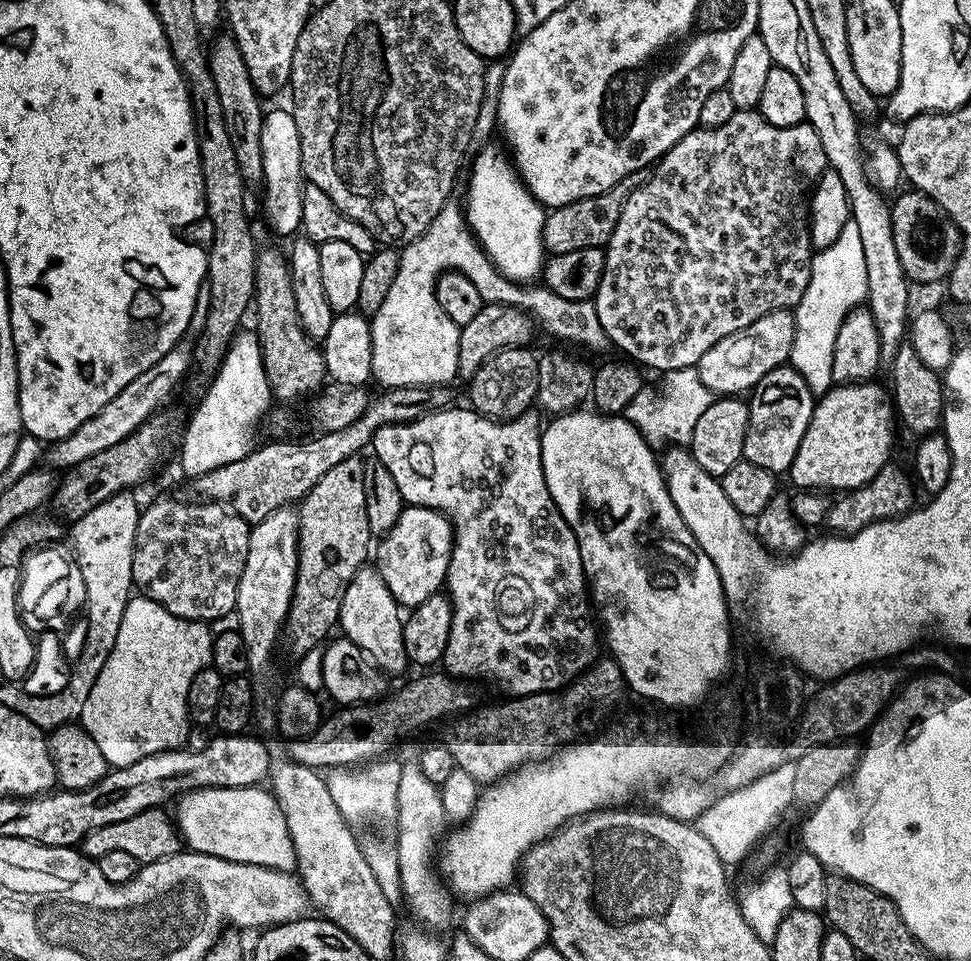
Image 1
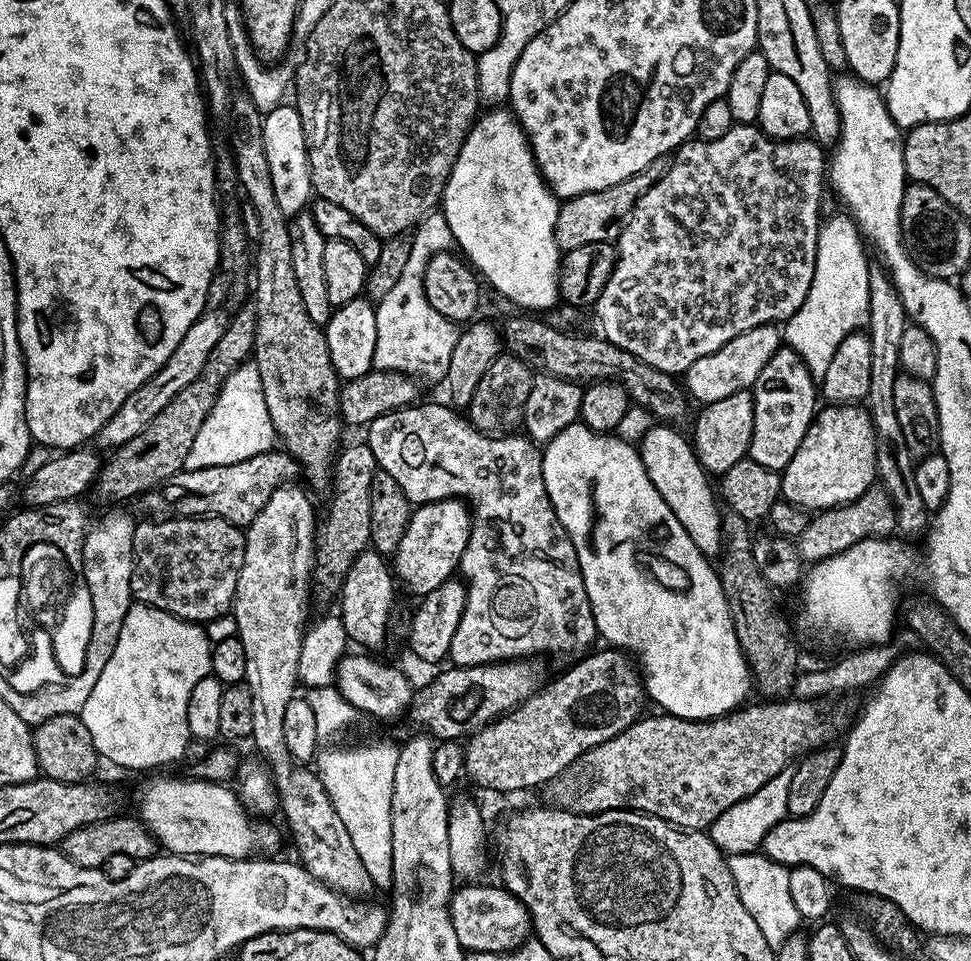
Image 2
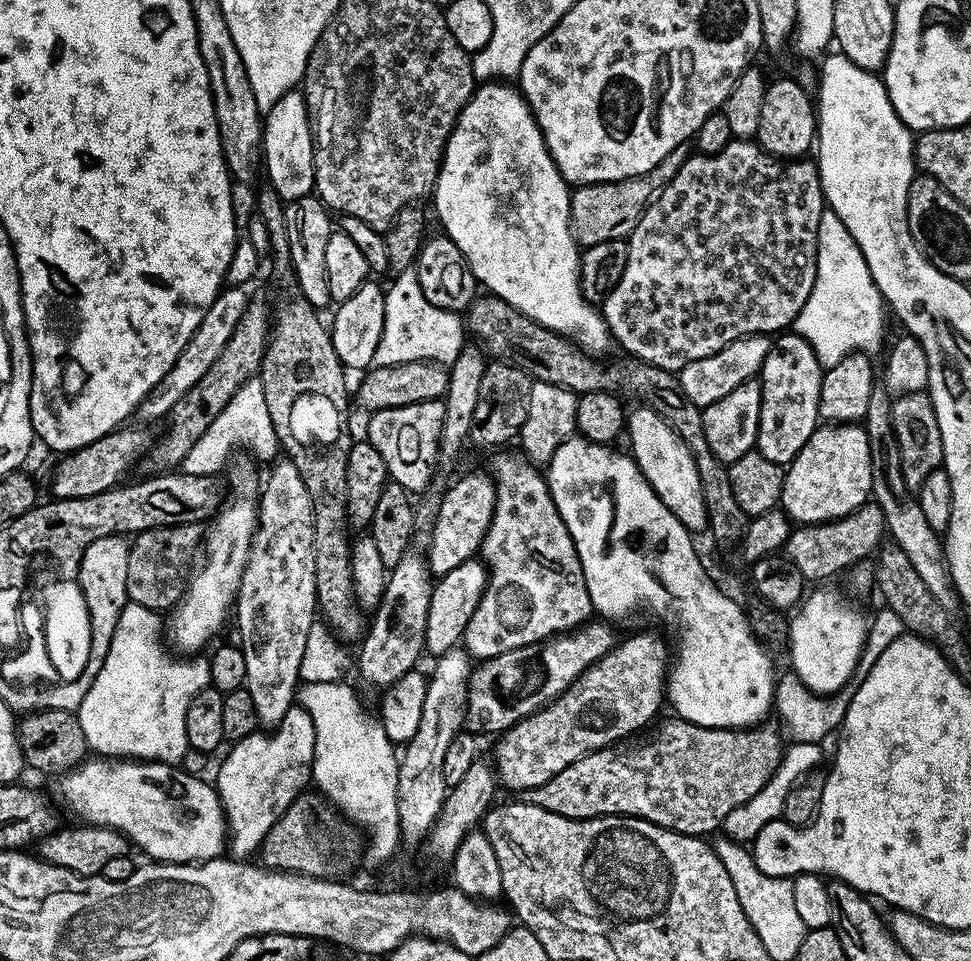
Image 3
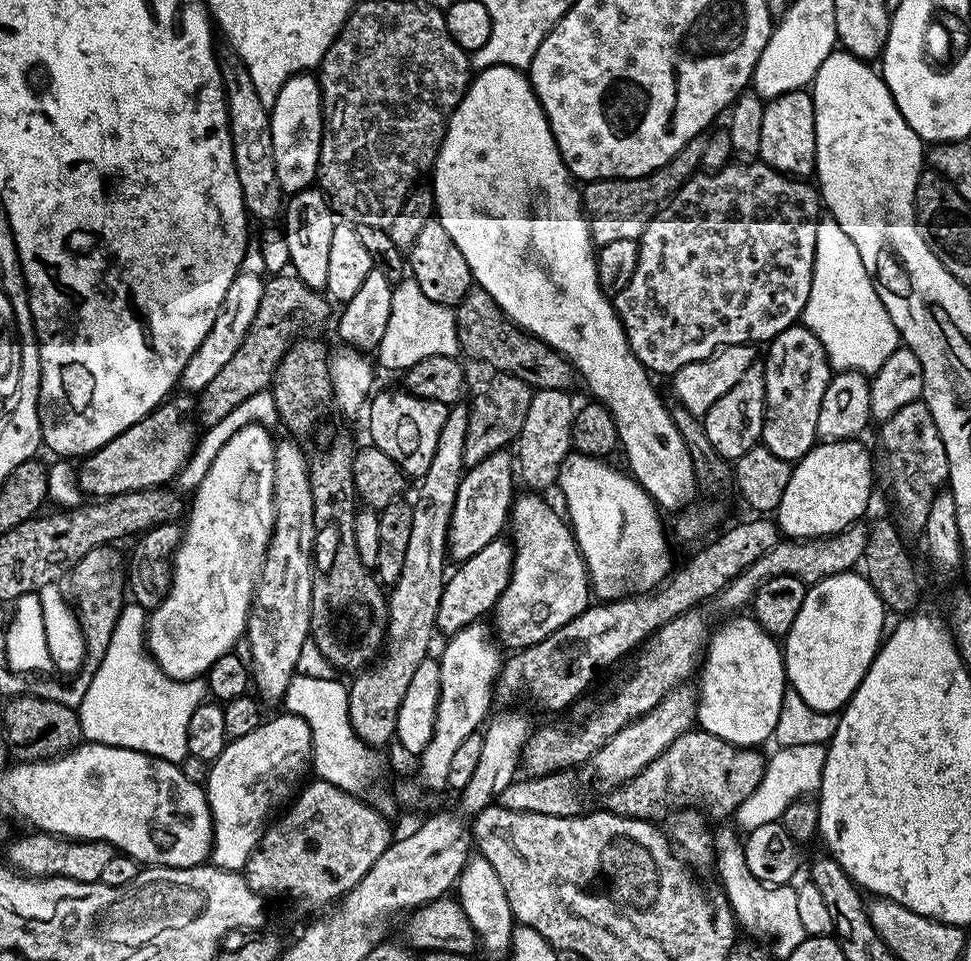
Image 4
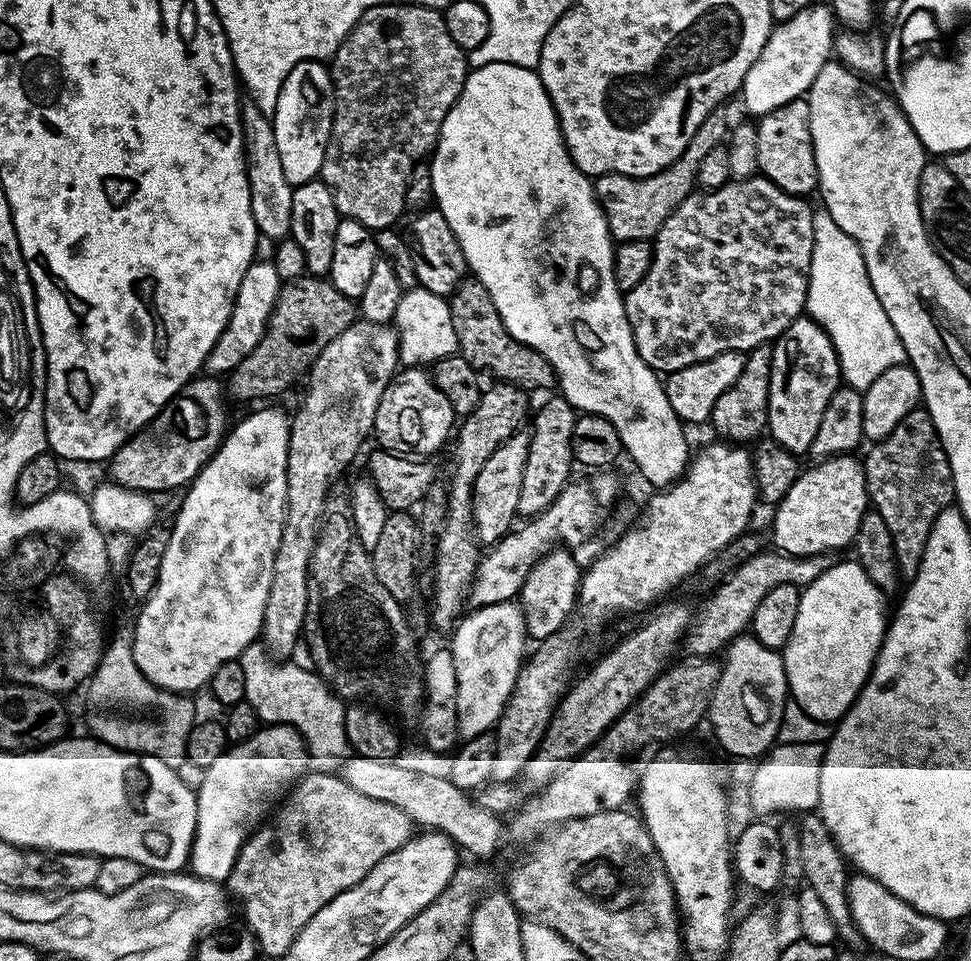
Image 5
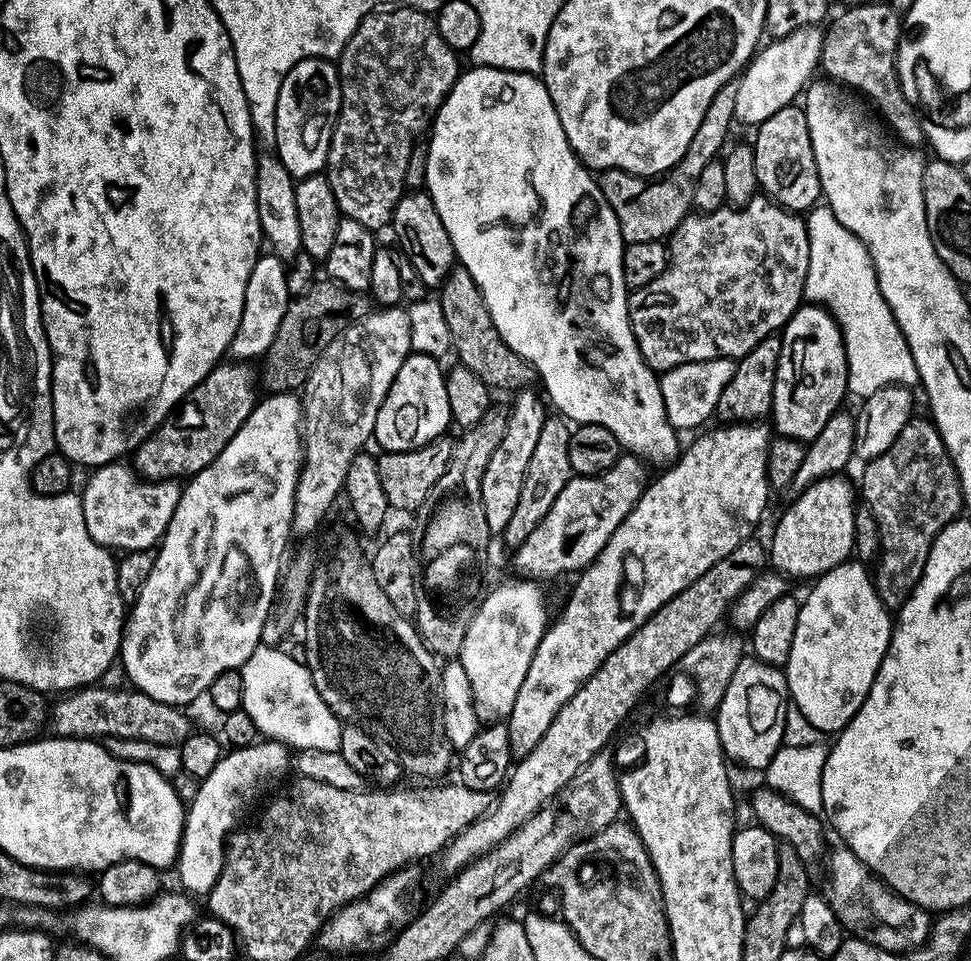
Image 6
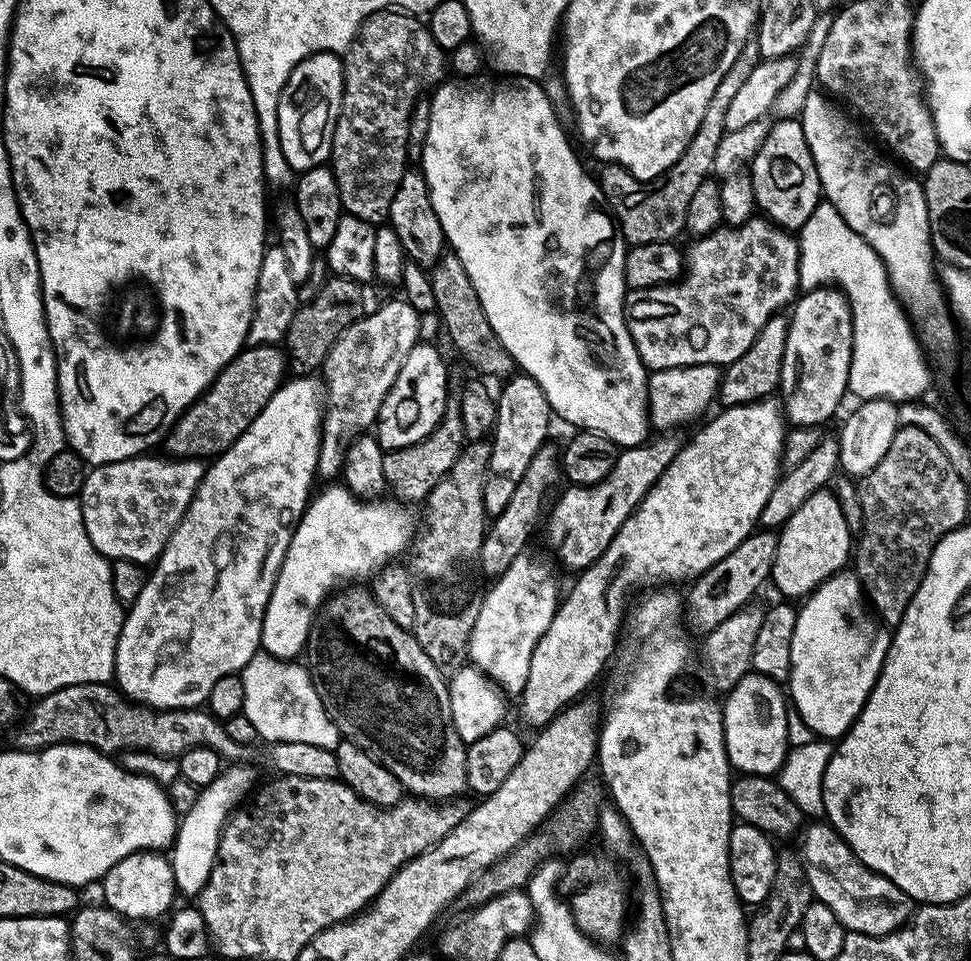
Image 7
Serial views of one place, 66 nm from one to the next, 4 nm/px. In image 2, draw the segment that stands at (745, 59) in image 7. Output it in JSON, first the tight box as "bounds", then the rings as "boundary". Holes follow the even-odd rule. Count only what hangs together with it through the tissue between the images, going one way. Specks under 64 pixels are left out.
{"bounds":[556,158,670,253],"boundary":[[[661,158],[650,162],[646,170],[638,170],[626,182],[618,182],[618,186],[610,186],[606,190],[598,190],[590,194],[575,196],[563,201],[558,210],[558,222],[556,223],[556,240],[560,244],[561,253],[576,250],[579,247],[596,242],[615,242],[620,237],[620,231],[624,229],[624,221],[634,210],[638,198],[666,174],[670,164],[667,159]]]}

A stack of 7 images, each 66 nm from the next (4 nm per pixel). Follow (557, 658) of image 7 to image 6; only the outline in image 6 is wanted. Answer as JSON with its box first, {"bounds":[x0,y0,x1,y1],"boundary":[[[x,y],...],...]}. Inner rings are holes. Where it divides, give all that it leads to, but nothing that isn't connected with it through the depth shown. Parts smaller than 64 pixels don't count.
{"bounds":[506,422,770,758],"boundary":[[[728,422],[720,426],[724,428],[716,428],[713,432],[701,431],[699,433],[701,436],[689,448],[687,445],[680,455],[672,461],[671,465],[661,471],[664,473],[653,484],[651,481],[645,487],[635,506],[626,514],[625,520],[610,535],[609,541],[606,542],[605,548],[598,554],[596,560],[575,577],[577,579],[576,585],[573,586],[572,593],[569,594],[568,601],[565,602],[564,609],[560,612],[560,617],[556,621],[553,619],[547,625],[544,637],[538,642],[537,649],[534,650],[530,668],[526,671],[526,678],[523,679],[522,686],[518,689],[518,696],[514,699],[513,709],[506,717],[513,757],[519,758],[530,754],[530,750],[534,750],[534,746],[538,746],[542,734],[546,734],[546,730],[550,730],[550,722],[554,722],[558,710],[562,710],[562,706],[566,706],[566,702],[570,702],[570,698],[574,698],[574,694],[578,694],[581,686],[602,666],[606,657],[619,644],[626,642],[626,638],[630,638],[630,634],[634,634],[634,630],[641,628],[663,604],[670,602],[670,598],[674,598],[682,590],[686,590],[686,586],[690,586],[690,582],[702,578],[702,574],[706,574],[706,570],[710,570],[710,566],[714,566],[714,562],[728,556],[734,550],[734,546],[738,546],[743,540],[749,539],[753,535],[752,527],[759,522],[760,515],[763,514],[764,507],[768,504],[768,495],[770,495],[768,479],[766,478],[766,458],[768,457],[770,432],[767,427],[764,429],[764,426],[760,422]]]}

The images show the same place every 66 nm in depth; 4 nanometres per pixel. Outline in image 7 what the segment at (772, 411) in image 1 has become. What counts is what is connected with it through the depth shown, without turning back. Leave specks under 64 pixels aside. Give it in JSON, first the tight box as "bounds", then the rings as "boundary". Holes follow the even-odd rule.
{"bounds":[778,286,852,428],"boundary":[[[832,286],[805,291],[790,308],[780,367],[778,400],[787,423],[801,428],[824,426],[846,397],[851,361],[852,311],[848,297]]]}

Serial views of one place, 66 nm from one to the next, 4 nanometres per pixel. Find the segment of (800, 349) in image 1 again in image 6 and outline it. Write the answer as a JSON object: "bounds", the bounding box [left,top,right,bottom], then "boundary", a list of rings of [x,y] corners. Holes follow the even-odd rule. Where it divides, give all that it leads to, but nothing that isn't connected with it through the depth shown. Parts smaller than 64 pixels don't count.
{"bounds":[804,206,920,398],"boundary":[[[816,206],[807,213],[806,223],[808,225],[808,269],[804,275],[804,294],[805,297],[811,303],[819,304],[828,309],[832,313],[832,316],[836,320],[837,324],[840,326],[841,332],[844,334],[844,349],[846,350],[846,362],[848,363],[848,390],[849,393],[854,397],[863,398],[874,394],[874,390],[879,388],[884,388],[887,384],[903,384],[905,386],[912,386],[919,381],[920,375],[914,362],[912,361],[912,355],[908,349],[908,343],[906,338],[902,333],[900,333],[900,327],[898,322],[893,318],[890,306],[882,298],[880,293],[880,287],[878,286],[878,278],[876,277],[876,271],[872,265],[872,259],[870,254],[866,250],[866,246],[862,241],[860,241],[856,235],[854,235],[850,230],[846,230],[846,226],[842,226],[838,222],[838,218],[832,213],[832,209],[827,206]]]}

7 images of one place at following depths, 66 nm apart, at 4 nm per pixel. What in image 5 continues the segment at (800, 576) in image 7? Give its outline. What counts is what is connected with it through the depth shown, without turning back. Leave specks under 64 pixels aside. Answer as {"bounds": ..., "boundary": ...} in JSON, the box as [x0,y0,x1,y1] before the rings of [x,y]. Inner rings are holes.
{"bounds":[772,454,869,556],"boundary":[[[837,454],[821,459],[813,468],[805,467],[800,477],[790,486],[790,494],[775,505],[776,517],[772,520],[772,540],[779,551],[787,556],[823,556],[836,554],[839,548],[853,543],[858,534],[859,524],[865,512],[869,511],[868,487],[864,477],[864,466],[852,454]]]}

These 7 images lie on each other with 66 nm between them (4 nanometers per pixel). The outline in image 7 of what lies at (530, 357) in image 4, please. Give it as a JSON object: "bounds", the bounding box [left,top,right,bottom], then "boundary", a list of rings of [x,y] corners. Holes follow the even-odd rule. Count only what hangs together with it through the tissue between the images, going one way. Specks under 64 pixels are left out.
{"bounds":[430,250,510,378],"boundary":[[[448,250],[440,257],[430,270],[430,279],[434,298],[436,299],[436,312],[448,331],[454,347],[460,351],[460,356],[472,368],[477,368],[479,375],[484,378],[488,376],[500,376],[504,378],[510,372],[510,357],[506,346],[494,334],[486,314],[480,308],[480,299],[474,290],[474,286],[468,281],[466,266],[456,257],[455,251]]]}

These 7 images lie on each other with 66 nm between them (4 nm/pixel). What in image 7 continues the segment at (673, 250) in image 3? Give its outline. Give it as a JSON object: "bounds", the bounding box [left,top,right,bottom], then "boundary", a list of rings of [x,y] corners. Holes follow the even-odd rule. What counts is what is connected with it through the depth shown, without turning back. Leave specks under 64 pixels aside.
{"bounds":[624,218,800,372],"boundary":[[[753,218],[739,226],[721,226],[707,236],[699,237],[689,252],[686,252],[686,271],[681,279],[670,284],[656,284],[652,288],[633,288],[627,293],[624,306],[624,321],[628,323],[628,333],[638,350],[640,360],[645,368],[652,372],[661,372],[667,368],[685,368],[694,364],[715,364],[727,366],[733,364],[758,338],[762,326],[771,316],[777,315],[781,310],[787,309],[797,299],[800,288],[800,246],[797,237],[791,231],[780,228],[767,218]]]}

